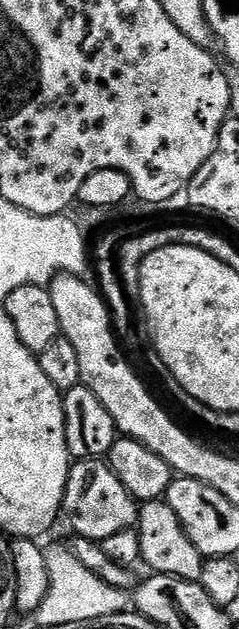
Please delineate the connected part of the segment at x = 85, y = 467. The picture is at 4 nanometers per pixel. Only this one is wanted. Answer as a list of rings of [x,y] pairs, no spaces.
[[[103,459],[76,460],[68,469],[68,481],[64,491],[63,515],[72,523],[73,533],[87,540],[97,542],[110,538],[110,534],[118,534],[118,530],[135,528],[138,519],[138,501],[132,497],[130,490],[122,486],[118,474]]]

